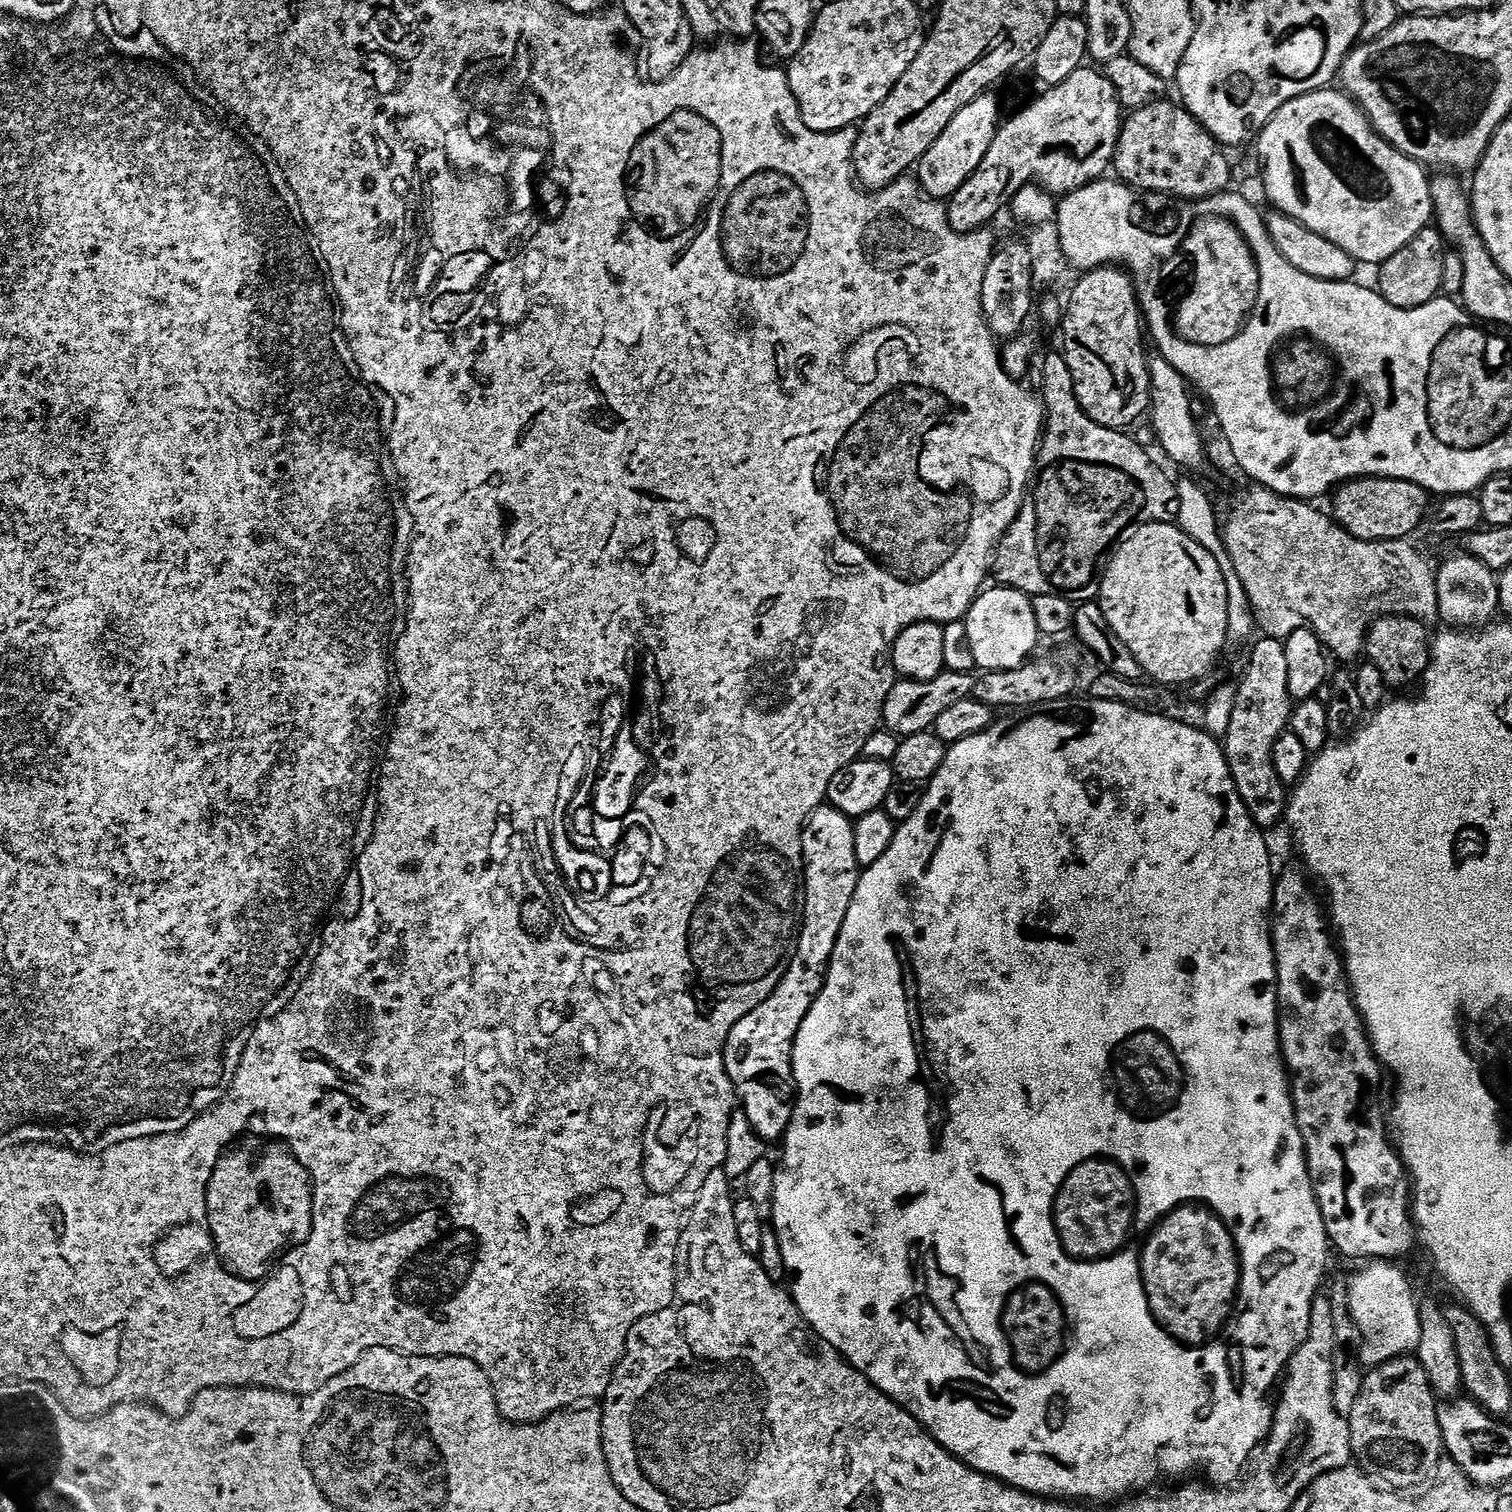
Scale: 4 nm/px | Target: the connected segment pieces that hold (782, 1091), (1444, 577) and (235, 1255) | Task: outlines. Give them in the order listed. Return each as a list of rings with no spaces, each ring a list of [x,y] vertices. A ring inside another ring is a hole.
[[[821,806],[812,811],[812,817],[804,825],[804,919],[800,925],[800,940],[796,944],[796,953],[774,994],[762,1002],[734,1030],[730,1030],[730,1038],[724,1047],[724,1069],[736,1092],[739,1107],[750,1118],[750,1126],[765,1142],[783,1141],[792,1121],[792,1110],[796,1103],[796,1079],[792,1076],[792,1047],[796,1041],[798,1030],[810,1014],[810,1006],[824,989],[824,979],[828,977],[828,964],[834,954],[834,946],[838,942],[838,934],[842,930],[842,922],[846,922],[846,910],[850,910],[850,902],[856,893],[862,871],[858,858],[854,854],[854,820],[831,806]]]
[[[1461,554],[1452,556],[1441,568],[1435,569],[1436,589],[1438,590],[1438,606],[1440,607],[1439,619],[1445,620],[1445,625],[1451,626],[1456,630],[1483,630],[1497,619],[1496,612],[1501,611],[1500,606],[1500,581],[1497,573],[1490,570],[1478,558]]]
[[[280,1152],[264,1156],[260,1164],[248,1164],[248,1156],[224,1160],[216,1180],[212,1180],[212,1192],[208,1192],[212,1228],[216,1228],[216,1240],[220,1240],[224,1264],[232,1272],[240,1272],[240,1276],[260,1276],[276,1252],[286,1252],[284,1236],[308,1236],[308,1208],[312,1208],[308,1195],[304,1168],[296,1160],[288,1160],[288,1156],[280,1156]]]

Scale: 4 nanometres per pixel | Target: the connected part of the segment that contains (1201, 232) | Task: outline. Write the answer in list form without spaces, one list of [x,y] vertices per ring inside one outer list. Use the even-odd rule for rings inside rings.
[[[1234,222],[1200,224],[1200,228],[1196,228],[1197,281],[1174,316],[1179,335],[1195,345],[1225,345],[1241,332],[1256,309],[1261,292],[1260,272],[1272,268],[1272,252],[1279,252],[1266,230],[1253,231],[1247,242],[1238,228]]]

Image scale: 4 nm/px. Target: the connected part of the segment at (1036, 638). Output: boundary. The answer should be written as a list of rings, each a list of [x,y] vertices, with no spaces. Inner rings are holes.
[[[1003,586],[985,587],[970,606],[964,625],[966,634],[970,634],[976,667],[984,672],[1020,668],[1029,663],[1036,643],[1042,640],[1038,621],[1034,619],[1032,597]]]

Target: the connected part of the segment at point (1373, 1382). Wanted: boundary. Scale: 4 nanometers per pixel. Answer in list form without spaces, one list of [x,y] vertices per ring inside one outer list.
[[[1415,1355],[1375,1365],[1365,1375],[1362,1394],[1358,1394],[1358,1402],[1354,1402],[1354,1410],[1347,1417],[1355,1463],[1381,1485],[1408,1490],[1404,1488],[1427,1485],[1427,1480],[1435,1477],[1445,1455],[1438,1422],[1438,1397]]]

